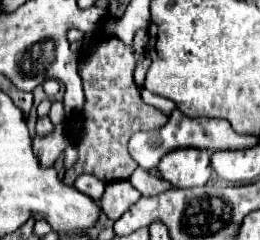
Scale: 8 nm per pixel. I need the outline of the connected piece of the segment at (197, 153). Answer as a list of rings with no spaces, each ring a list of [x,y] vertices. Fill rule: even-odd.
[[[176,149],[162,157],[158,171],[174,187],[200,187],[206,185],[212,167],[210,153],[200,149]]]

